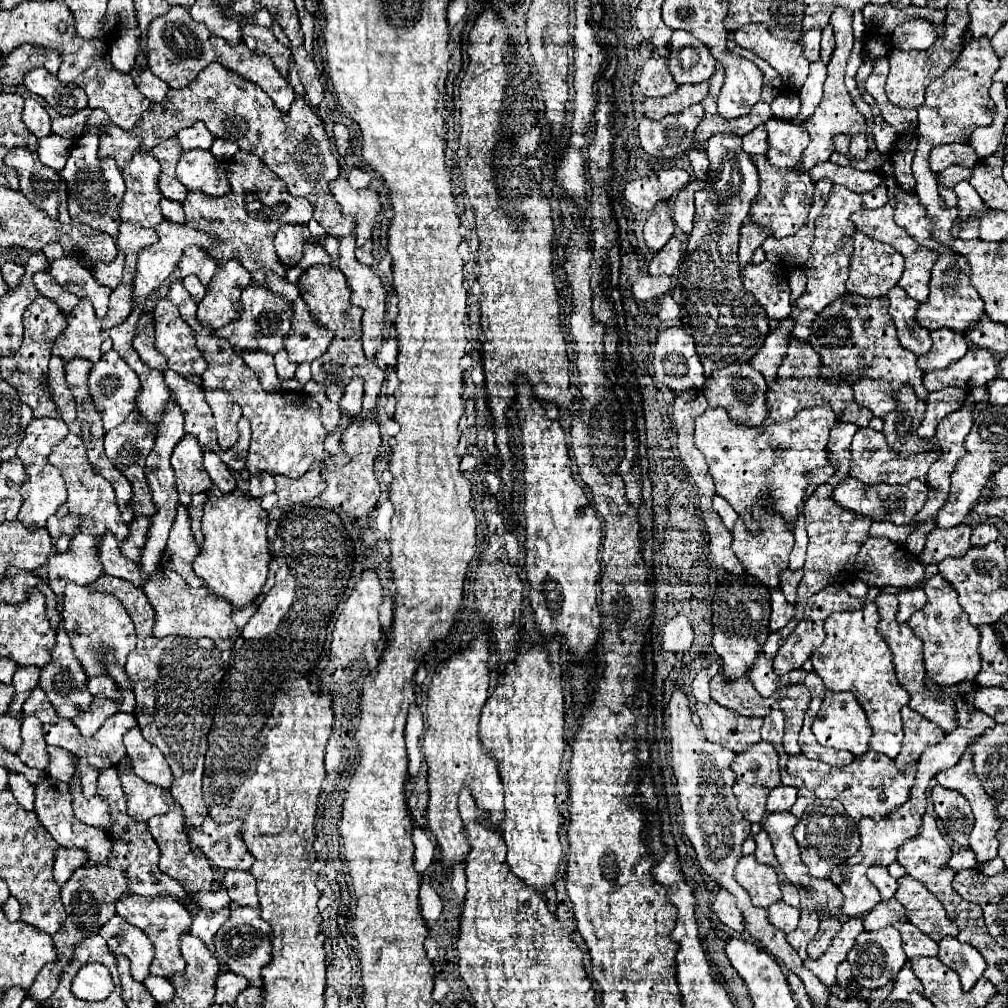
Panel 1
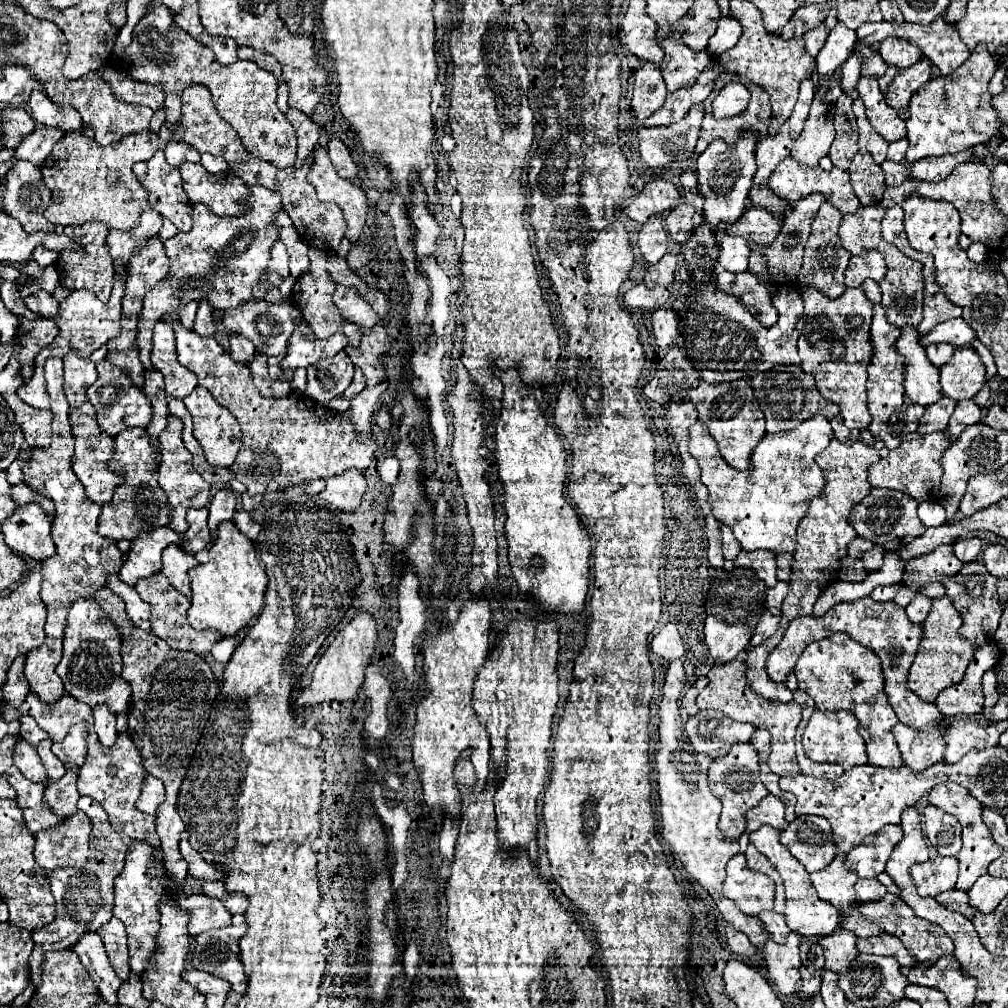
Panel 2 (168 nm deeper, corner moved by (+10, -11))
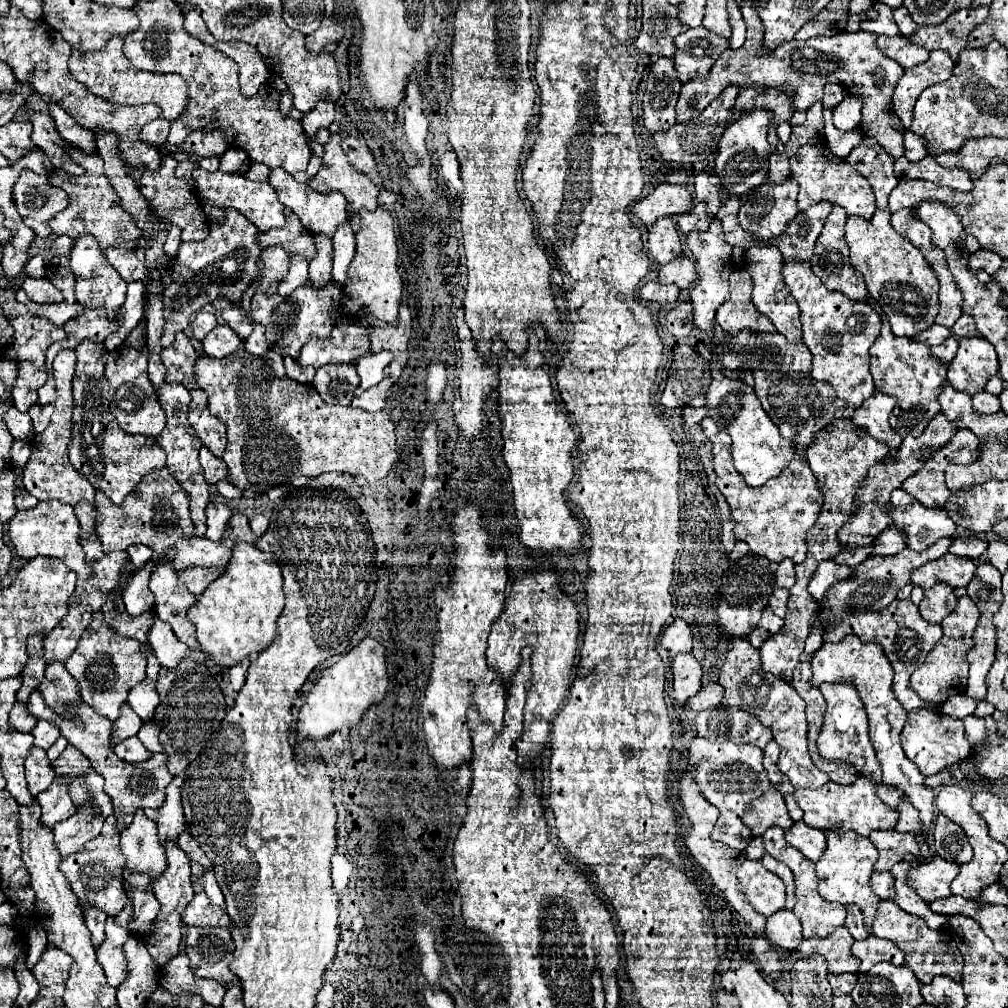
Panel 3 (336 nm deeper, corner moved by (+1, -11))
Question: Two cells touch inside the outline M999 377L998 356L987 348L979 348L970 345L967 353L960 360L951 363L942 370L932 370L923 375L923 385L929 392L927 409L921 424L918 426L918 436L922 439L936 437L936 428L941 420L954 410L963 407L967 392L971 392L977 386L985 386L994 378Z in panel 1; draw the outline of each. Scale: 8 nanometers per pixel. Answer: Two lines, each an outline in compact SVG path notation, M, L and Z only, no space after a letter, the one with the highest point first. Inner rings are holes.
M970 345L960 360L942 370L932 370L923 375L923 385L928 392L947 387L971 392L977 386L985 386L999 377L998 356L987 348Z
M947 387L934 392L929 392L927 409L921 424L918 426L918 436L922 439L936 437L936 428L941 420L954 410L963 407L967 392L961 388Z

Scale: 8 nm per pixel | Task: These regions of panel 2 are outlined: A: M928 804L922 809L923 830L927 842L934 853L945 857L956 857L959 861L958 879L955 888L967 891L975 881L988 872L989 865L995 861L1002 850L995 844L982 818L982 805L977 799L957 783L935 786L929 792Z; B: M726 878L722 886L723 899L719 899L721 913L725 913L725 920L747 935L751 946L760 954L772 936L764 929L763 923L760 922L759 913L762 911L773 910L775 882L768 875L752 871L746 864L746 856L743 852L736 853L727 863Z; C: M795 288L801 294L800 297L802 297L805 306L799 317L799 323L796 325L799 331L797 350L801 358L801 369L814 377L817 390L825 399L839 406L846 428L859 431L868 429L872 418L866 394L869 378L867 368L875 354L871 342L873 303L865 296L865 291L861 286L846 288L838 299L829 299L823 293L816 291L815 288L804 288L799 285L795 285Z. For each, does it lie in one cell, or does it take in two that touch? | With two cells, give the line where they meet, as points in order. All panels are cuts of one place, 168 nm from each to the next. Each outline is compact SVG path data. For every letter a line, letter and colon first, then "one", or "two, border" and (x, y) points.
A: two, border (929, 804), (934, 804), (949, 812), (960, 824), (961, 846), (956, 856)
B: two, border (723, 896), (732, 901), (742, 912), (758, 916)
C: one

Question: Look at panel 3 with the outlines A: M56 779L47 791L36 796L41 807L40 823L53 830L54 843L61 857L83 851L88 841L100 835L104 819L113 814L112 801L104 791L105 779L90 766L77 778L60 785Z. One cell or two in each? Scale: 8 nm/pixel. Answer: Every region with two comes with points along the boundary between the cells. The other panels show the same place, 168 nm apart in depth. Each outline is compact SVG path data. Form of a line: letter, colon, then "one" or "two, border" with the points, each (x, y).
A: two, border (68, 782), (67, 793), (76, 809), (73, 815), (58, 822), (53, 829)

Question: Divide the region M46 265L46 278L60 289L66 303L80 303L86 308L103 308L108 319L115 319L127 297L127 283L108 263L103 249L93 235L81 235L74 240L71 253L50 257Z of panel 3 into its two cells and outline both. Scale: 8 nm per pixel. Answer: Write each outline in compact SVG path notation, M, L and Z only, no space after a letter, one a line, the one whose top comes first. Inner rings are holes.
M81 235L79 239L74 240L69 257L70 269L72 269L76 278L76 301L86 308L103 308L108 319L115 319L125 303L127 283L120 278L120 274L116 272L116 269L108 263L96 238L93 238L93 235Z
M57 255L50 257L46 265L46 278L60 289L66 303L76 303L74 272L70 269L70 257L67 255Z

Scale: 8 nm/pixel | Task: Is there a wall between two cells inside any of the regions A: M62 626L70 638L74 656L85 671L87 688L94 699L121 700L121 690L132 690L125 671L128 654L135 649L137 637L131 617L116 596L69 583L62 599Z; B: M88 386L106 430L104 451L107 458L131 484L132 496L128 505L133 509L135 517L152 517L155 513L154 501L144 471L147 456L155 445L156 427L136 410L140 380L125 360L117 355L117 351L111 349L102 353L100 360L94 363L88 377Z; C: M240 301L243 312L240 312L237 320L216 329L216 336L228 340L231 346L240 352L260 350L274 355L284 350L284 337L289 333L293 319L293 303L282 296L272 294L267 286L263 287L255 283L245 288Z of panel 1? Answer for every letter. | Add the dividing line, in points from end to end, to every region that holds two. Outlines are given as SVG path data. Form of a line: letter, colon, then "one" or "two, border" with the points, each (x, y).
A: two, border (88, 679), (96, 675), (107, 675), (120, 690)
B: two, border (135, 410), (116, 426), (106, 431)
C: one

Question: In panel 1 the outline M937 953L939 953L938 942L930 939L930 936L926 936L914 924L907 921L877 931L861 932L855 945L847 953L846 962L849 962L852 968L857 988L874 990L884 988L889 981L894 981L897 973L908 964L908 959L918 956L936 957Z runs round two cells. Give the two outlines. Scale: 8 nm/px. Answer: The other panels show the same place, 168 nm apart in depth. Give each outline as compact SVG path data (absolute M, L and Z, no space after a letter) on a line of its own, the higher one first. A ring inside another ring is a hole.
M909 921L897 923L897 925L894 925L894 928L901 935L903 951L905 951L908 959L918 956L936 957L937 953L939 953L938 942L923 934Z
M891 925L877 931L861 932L855 945L847 953L846 962L849 962L852 968L854 983L856 983L857 988L859 990L874 990L884 988L889 981L894 981L897 973L908 964L908 958L903 951L901 935L894 928L894 925Z

